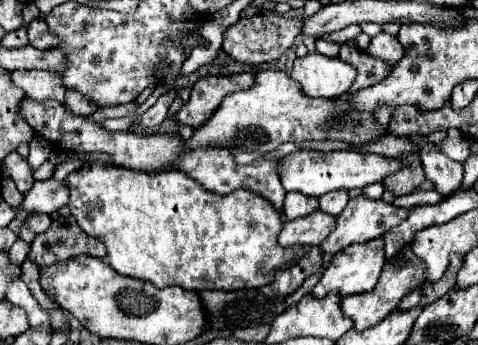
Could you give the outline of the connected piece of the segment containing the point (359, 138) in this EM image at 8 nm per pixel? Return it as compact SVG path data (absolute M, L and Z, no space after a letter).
M259 71L255 83L249 89L225 95L217 111L211 115L193 137L185 143L186 148L225 146L239 165L249 165L265 153L277 149L283 143L301 141L345 141L353 145L369 143L377 135L375 119L367 113L349 113L341 131L325 131L329 111L335 107L335 99L311 99L305 97L299 85L283 71Z

